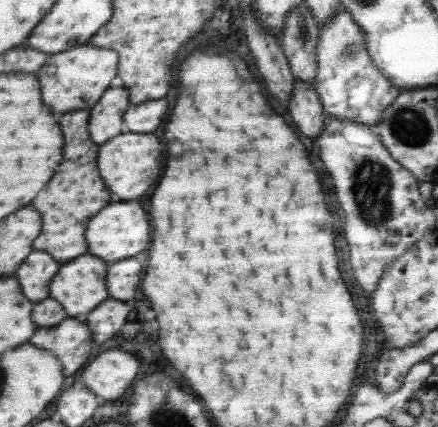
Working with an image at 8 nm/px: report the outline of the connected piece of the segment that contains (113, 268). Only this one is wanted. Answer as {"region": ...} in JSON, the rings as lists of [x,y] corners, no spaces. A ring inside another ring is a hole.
{"region":[[[121,259],[107,265],[107,291],[109,297],[129,301],[141,281],[141,263],[135,259]]]}

